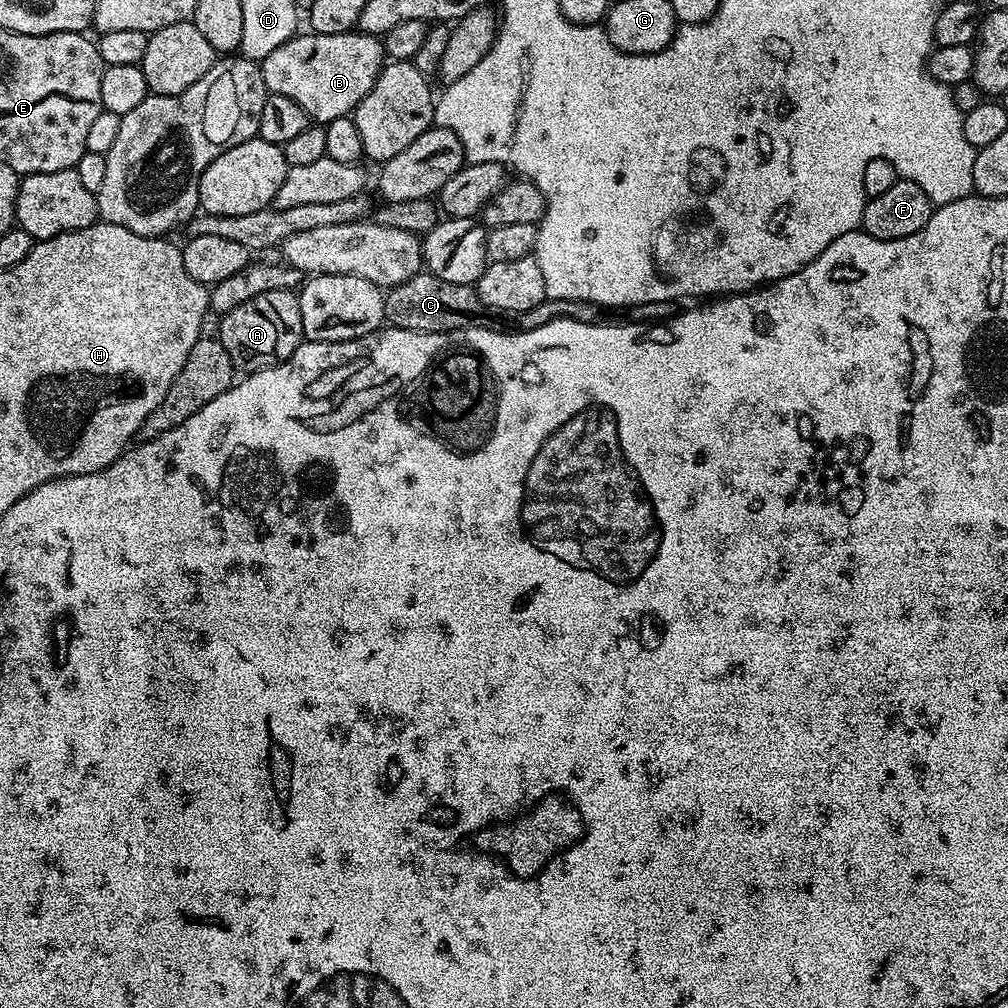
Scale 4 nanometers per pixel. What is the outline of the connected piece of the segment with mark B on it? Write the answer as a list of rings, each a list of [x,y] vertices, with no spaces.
[[[353,30],[342,34],[297,34],[266,59],[259,61],[265,89],[293,99],[309,121],[325,126],[332,120],[355,113],[358,102],[370,94],[386,57],[381,37]]]

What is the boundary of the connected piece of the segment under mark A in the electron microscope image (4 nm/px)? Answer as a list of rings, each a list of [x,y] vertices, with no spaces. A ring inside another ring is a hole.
[[[287,288],[258,294],[258,298],[250,298],[250,302],[242,302],[242,306],[234,306],[234,310],[223,313],[219,320],[218,338],[222,346],[226,346],[226,352],[237,369],[245,373],[272,368],[289,360],[294,350],[305,343],[300,298],[295,291]]]

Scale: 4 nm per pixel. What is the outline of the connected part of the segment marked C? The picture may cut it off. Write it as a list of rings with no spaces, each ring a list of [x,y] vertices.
[[[421,270],[406,282],[387,289],[384,298],[384,319],[391,327],[415,332],[453,332],[467,328],[494,330],[498,334],[522,334],[546,326],[546,322],[555,320],[573,320],[587,324],[599,324],[602,309],[594,302],[582,302],[578,298],[549,300],[545,298],[531,310],[498,310],[487,308],[478,298],[475,287],[458,282],[442,282],[434,273]]]

